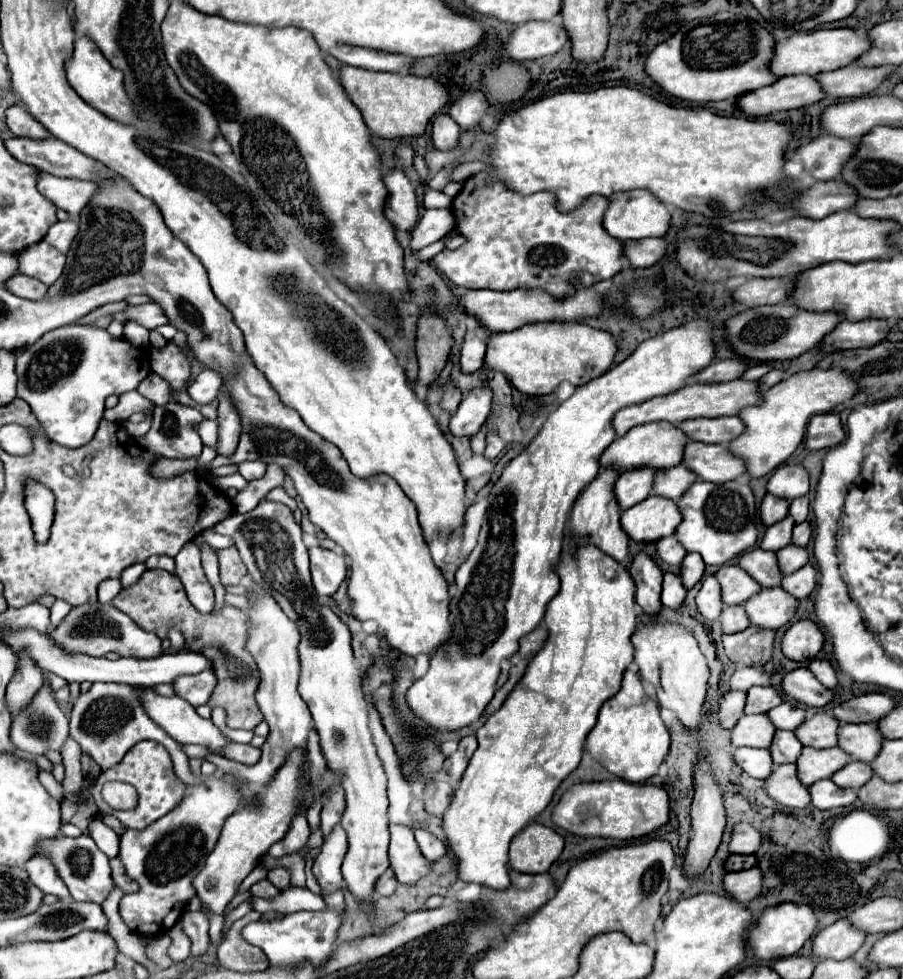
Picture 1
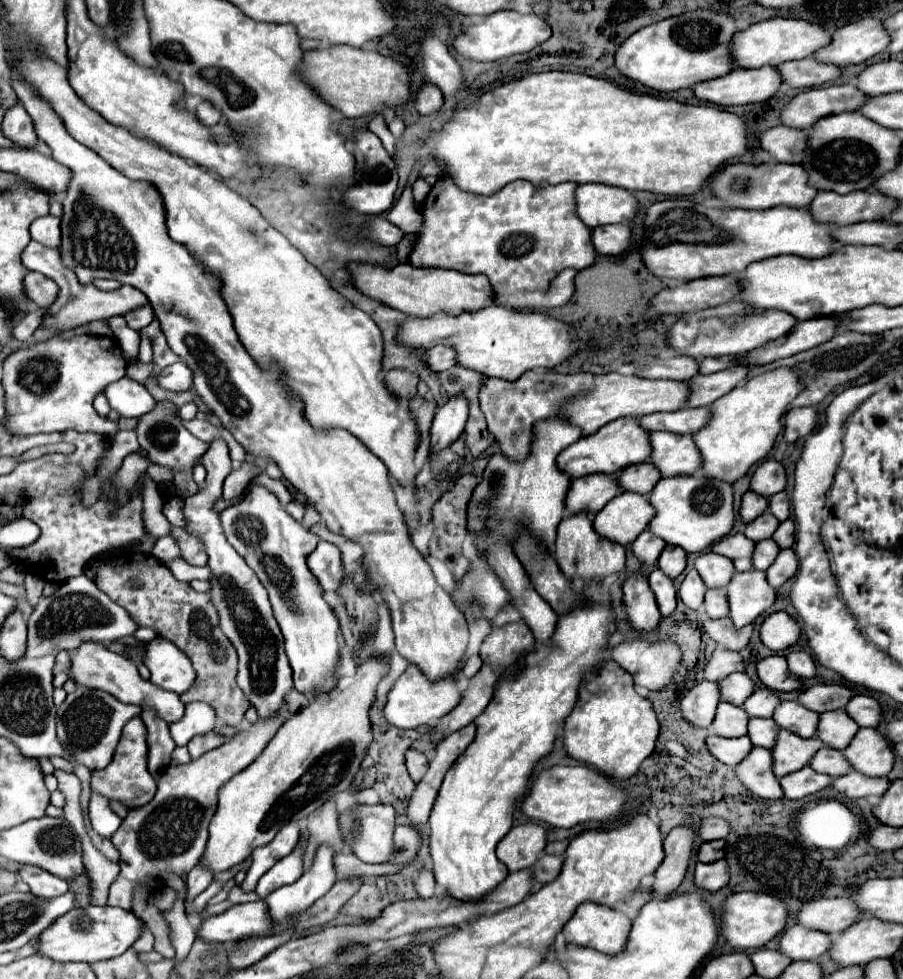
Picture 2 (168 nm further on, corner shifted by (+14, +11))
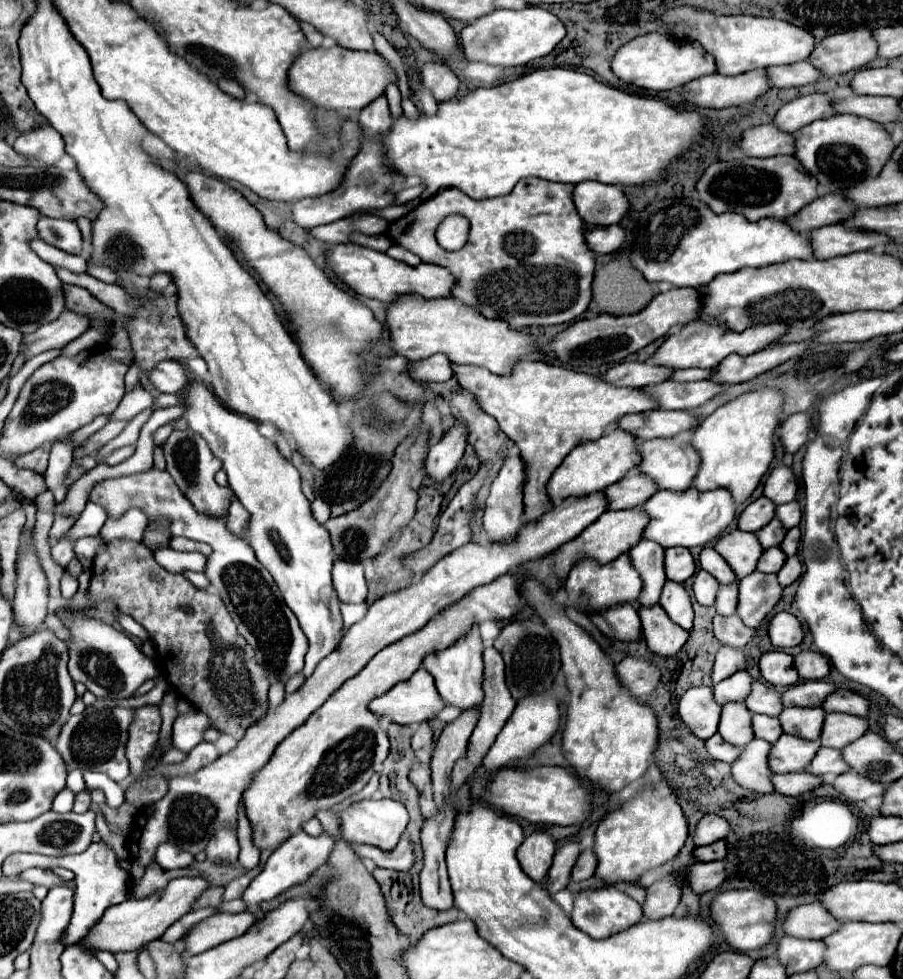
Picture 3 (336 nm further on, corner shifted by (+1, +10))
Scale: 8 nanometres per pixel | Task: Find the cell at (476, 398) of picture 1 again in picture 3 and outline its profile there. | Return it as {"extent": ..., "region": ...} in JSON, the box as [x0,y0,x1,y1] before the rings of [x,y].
{"extent":[423,424,467,482],"region":[[[457,424],[457,428],[453,428],[453,432],[447,432],[439,440],[439,444],[429,448],[425,462],[423,462],[425,476],[429,476],[435,482],[447,480],[455,472],[455,468],[465,452],[465,446],[467,446],[465,428],[461,428],[461,424]]]}

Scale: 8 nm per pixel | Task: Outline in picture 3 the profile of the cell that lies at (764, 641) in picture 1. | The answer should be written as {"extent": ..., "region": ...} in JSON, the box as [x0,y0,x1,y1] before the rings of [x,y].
{"extent":[713,616,753,648],"region":[[[715,616],[713,618],[713,634],[715,638],[731,648],[743,648],[751,636],[753,636],[753,628],[745,626],[743,620],[739,616]]]}

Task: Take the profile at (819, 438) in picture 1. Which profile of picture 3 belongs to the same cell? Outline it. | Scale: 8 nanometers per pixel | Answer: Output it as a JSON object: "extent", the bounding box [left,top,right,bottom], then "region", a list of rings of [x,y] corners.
{"extent":[777,414,811,454],"region":[[[793,414],[777,428],[779,440],[785,452],[795,454],[807,440],[811,440],[811,418],[809,414]]]}

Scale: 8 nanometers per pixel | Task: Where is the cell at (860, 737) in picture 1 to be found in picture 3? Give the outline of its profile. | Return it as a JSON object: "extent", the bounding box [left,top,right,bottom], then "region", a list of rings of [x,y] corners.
{"extent":[821,714,869,750],"region":[[[827,714],[825,724],[821,730],[821,744],[829,748],[841,750],[845,744],[857,740],[857,736],[863,736],[867,732],[869,724],[865,718],[851,716],[851,714]]]}

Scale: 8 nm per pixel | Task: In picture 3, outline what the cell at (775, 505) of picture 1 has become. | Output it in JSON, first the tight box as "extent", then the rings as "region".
{"extent":[739,496,775,532],"region":[[[761,496],[759,500],[751,502],[739,516],[739,528],[741,530],[747,530],[747,532],[757,532],[761,530],[761,526],[769,524],[775,516],[775,504]]]}

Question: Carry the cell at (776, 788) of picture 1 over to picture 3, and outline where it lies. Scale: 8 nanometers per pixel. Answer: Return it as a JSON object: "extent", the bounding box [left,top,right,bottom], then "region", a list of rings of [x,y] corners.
{"extent":[731,740,773,794],"region":[[[751,740],[741,756],[731,764],[731,774],[735,778],[735,782],[747,790],[759,792],[759,794],[767,794],[773,792],[773,784],[771,784],[771,772],[767,766],[767,752],[769,752],[771,744],[765,740]]]}

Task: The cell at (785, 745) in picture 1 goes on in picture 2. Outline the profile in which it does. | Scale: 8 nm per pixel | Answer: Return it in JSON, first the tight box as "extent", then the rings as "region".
{"extent":[748,719,780,749],"region":[[[750,719],[748,723],[748,737],[752,745],[772,749],[776,739],[778,739],[780,727],[776,725],[774,719]]]}

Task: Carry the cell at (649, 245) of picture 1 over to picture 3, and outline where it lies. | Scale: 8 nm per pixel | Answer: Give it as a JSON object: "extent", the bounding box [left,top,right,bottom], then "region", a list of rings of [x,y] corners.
{"extent":[585,224,625,254],"region":[[[619,224],[585,230],[585,242],[595,254],[611,254],[623,244],[623,240],[625,240],[625,230]]]}

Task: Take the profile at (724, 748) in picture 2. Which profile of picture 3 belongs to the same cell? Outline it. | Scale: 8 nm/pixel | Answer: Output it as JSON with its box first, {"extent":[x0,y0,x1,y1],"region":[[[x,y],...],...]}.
{"extent":[705,734,741,764],"region":[[[719,734],[711,736],[709,740],[705,740],[705,750],[715,758],[715,760],[721,760],[721,762],[727,762],[731,764],[733,760],[737,760],[737,756],[741,754],[741,748],[733,748],[729,742],[725,742]]]}

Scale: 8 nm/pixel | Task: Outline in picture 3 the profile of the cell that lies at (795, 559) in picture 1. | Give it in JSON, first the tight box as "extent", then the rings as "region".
{"extent":[757,548,787,572],"region":[[[769,548],[763,552],[763,556],[757,562],[757,570],[759,572],[779,572],[781,566],[785,564],[787,556],[781,552],[781,548]]]}

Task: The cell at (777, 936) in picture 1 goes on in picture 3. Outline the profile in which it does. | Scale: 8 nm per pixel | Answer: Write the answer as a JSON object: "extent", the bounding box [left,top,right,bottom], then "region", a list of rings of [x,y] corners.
{"extent":[711,890,777,952],"region":[[[723,890],[711,900],[711,918],[731,948],[749,952],[765,946],[771,940],[777,922],[777,908],[769,896],[761,896],[757,890]]]}

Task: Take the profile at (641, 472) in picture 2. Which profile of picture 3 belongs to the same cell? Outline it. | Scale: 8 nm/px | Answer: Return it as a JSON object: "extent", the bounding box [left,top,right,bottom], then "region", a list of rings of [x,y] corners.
{"extent":[605,472,657,510],"region":[[[629,472],[617,484],[605,488],[605,498],[609,500],[609,510],[629,510],[641,506],[657,488],[645,480],[645,476],[637,476],[637,472]]]}

